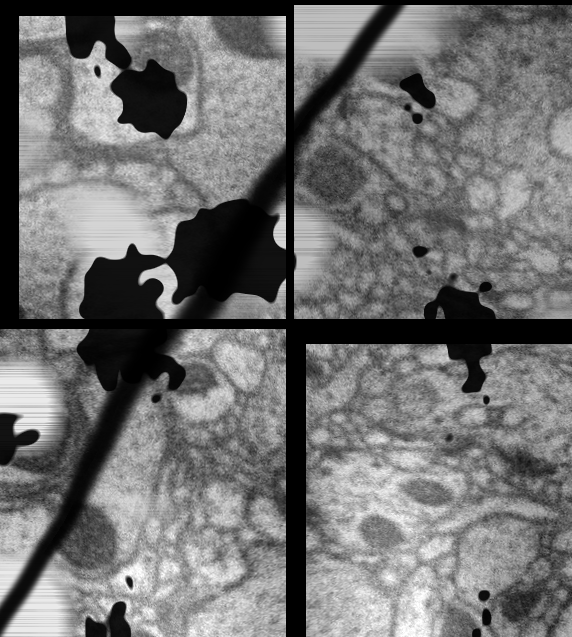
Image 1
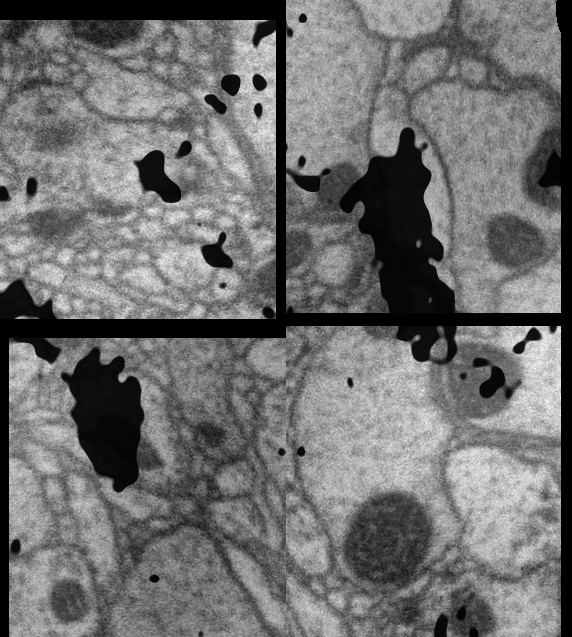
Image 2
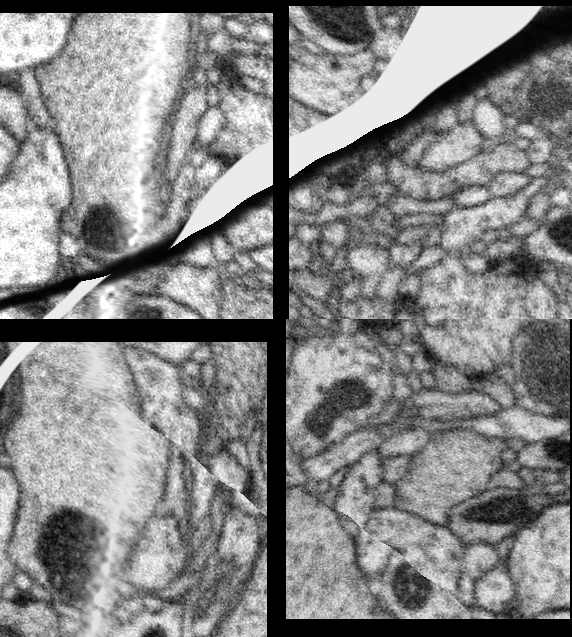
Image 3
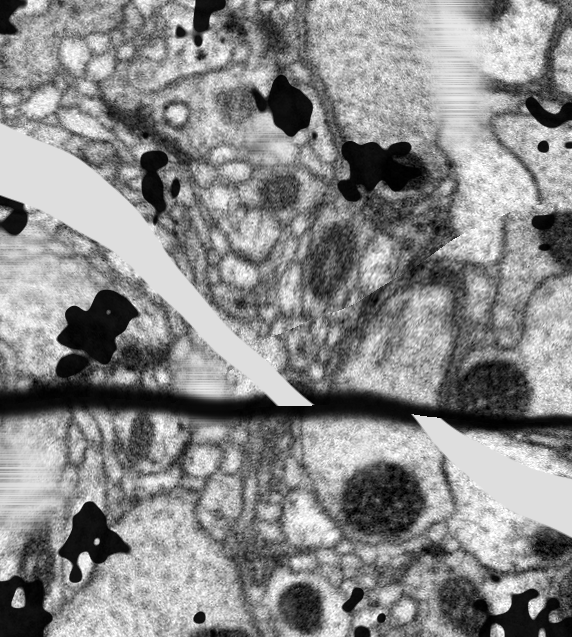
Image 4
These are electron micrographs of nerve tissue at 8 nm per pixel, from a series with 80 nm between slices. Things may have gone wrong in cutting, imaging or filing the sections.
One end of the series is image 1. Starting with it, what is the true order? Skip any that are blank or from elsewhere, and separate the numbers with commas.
1, 4, 3, 2

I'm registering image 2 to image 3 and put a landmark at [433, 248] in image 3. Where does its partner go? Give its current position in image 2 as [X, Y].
[6, 267]

